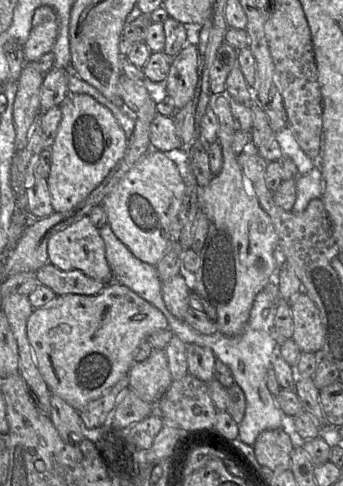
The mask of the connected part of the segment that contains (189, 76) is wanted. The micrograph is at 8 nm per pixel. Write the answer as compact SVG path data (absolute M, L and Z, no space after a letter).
M188 43L172 60L165 92L177 110L193 100L198 83L198 62L198 48L193 43Z

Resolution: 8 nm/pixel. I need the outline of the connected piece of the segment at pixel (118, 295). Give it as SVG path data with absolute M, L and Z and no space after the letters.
M118 282L106 284L96 295L58 295L49 304L32 311L27 321L27 338L32 347L36 366L51 394L57 395L80 411L90 401L112 388L134 362L142 341L156 331L169 328L164 314L134 291Z

